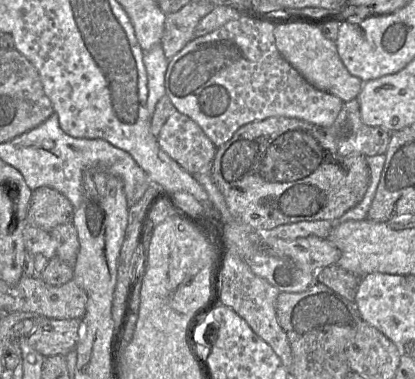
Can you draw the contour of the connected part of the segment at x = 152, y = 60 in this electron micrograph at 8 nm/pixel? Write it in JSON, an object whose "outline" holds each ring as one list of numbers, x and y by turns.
{"outline":[[161,43,144,52,143,60,147,74,147,109,152,114,156,103,165,95,164,79,168,66]]}

